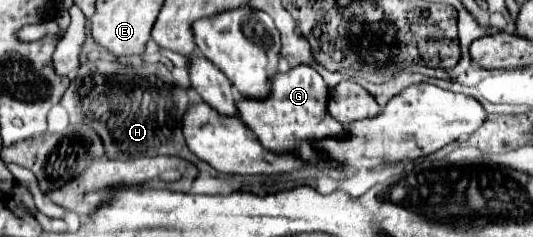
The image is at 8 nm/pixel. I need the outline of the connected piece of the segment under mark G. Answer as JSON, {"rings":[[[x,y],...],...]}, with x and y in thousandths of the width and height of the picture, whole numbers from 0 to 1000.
{"rings":[[[582,274],[548,283],[540,308],[522,308],[507,325],[507,401],[499,418],[454,418],[443,435],[450,502],[480,561],[488,603],[507,637],[555,646],[570,679],[589,688],[589,620],[585,603],[604,578],[638,578],[645,536],[630,519],[615,468],[615,359],[604,316]]]}

